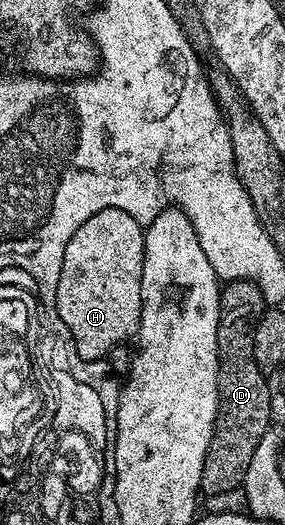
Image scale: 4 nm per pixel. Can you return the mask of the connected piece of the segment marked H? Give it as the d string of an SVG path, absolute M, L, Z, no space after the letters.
M122 209L94 213L70 237L60 276L54 280L58 297L54 311L70 343L72 339L77 360L104 359L112 347L127 344L139 332L143 256L144 227Z

